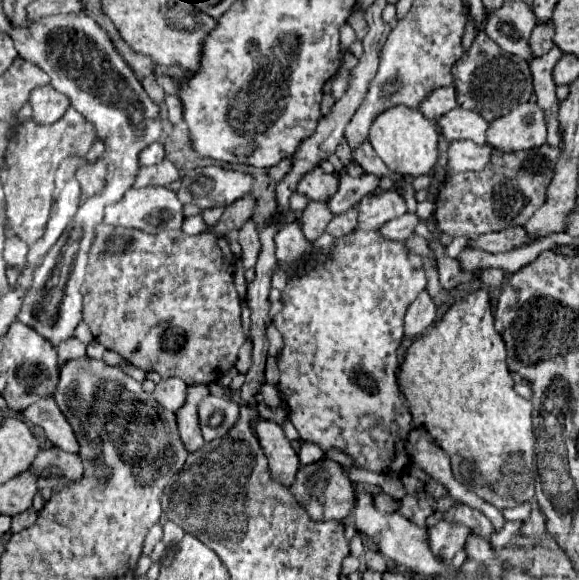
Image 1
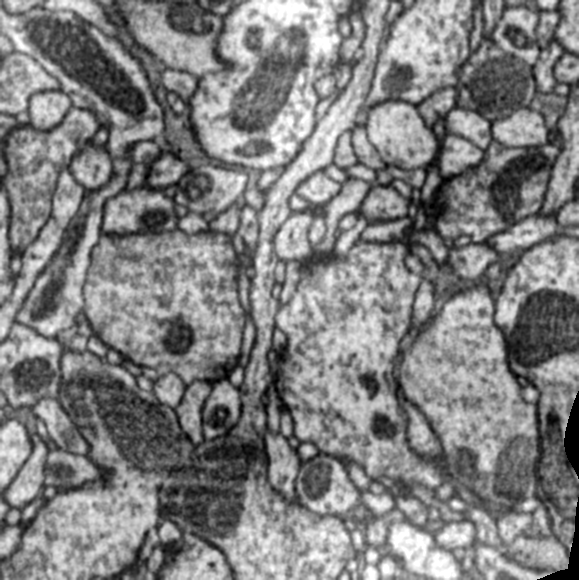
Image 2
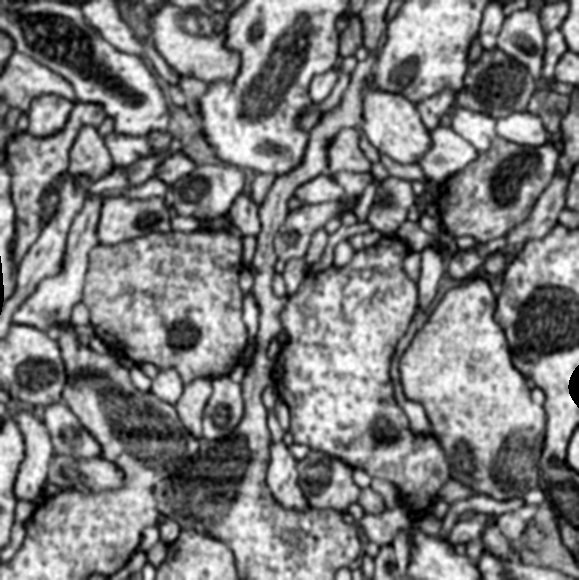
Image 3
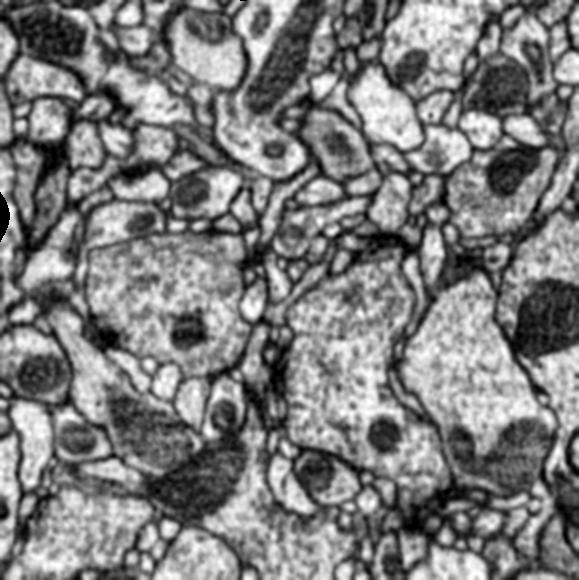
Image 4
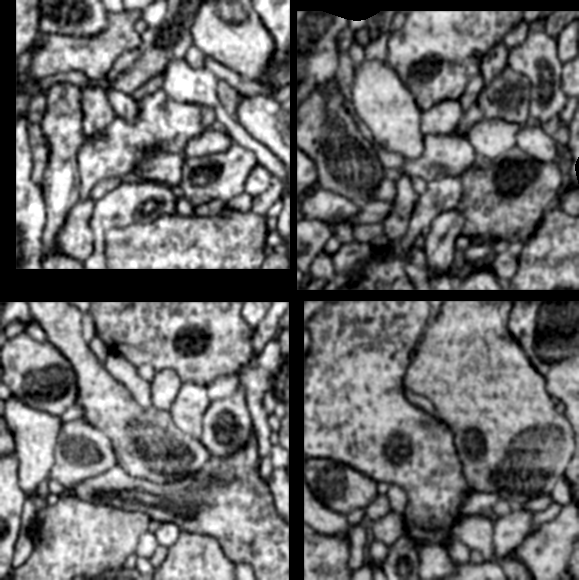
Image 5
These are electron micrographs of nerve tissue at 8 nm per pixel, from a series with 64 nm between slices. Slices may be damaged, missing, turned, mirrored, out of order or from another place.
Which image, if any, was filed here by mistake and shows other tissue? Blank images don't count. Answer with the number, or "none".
none

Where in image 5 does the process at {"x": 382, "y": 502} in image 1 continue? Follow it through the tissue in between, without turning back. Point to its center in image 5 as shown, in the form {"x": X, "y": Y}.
{"x": 380, "y": 506}

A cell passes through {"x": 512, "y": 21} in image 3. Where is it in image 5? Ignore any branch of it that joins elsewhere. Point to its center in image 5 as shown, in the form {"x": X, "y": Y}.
{"x": 537, "y": 59}

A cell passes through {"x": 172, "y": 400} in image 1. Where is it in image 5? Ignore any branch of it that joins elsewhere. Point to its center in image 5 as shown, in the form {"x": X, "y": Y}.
{"x": 166, "y": 384}

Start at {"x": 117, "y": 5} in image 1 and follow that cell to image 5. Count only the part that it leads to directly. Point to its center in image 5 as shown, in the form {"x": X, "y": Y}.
{"x": 227, "y": 29}

